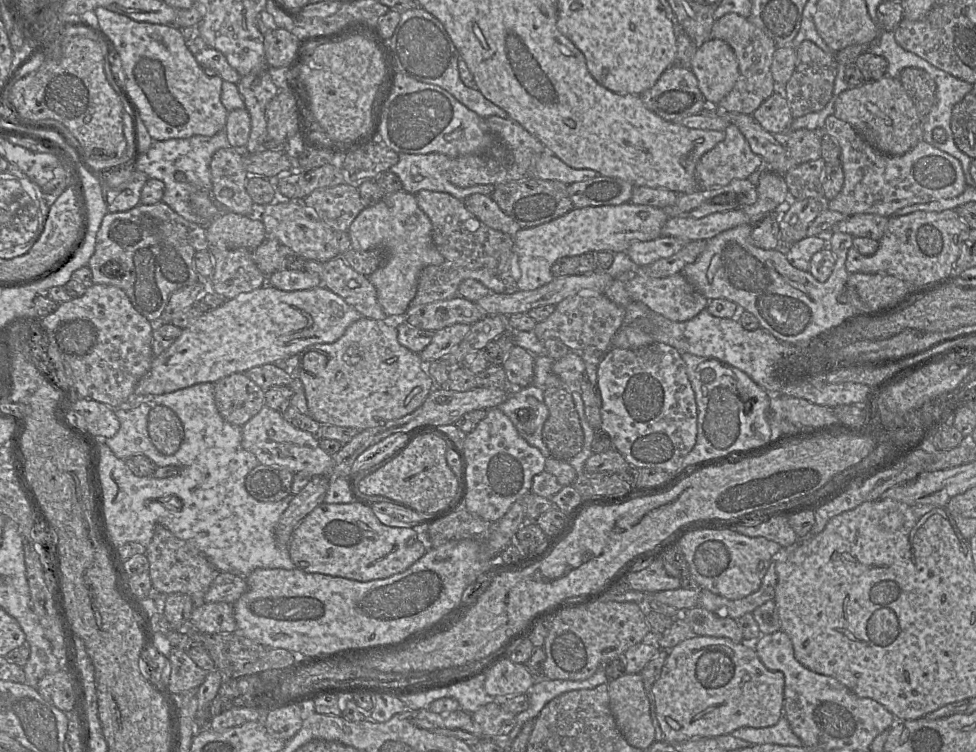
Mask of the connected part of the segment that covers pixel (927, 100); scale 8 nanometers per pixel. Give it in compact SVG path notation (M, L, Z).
M905 68L899 74L898 79L914 103L920 120L925 118L936 103L934 79L920 68Z

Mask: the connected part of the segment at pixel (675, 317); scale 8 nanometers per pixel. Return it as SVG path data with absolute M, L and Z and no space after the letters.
M681 272L663 278L651 278L633 273L624 281L632 300L645 304L650 310L673 322L684 322L692 319L705 309L709 302Z

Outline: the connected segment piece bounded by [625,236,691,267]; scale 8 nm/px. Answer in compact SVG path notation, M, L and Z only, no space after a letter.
M659 237L651 241L634 242L625 251L636 267L668 258L680 251L688 242L677 237Z

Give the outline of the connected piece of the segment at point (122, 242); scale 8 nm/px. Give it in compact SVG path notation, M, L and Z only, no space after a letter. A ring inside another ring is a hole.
M164 202L154 205L139 204L126 212L108 212L96 235L95 252L89 260L94 284L121 288L136 310L153 324L159 323L173 292L203 281L195 270L193 258L200 251L210 251L205 226L189 222Z

